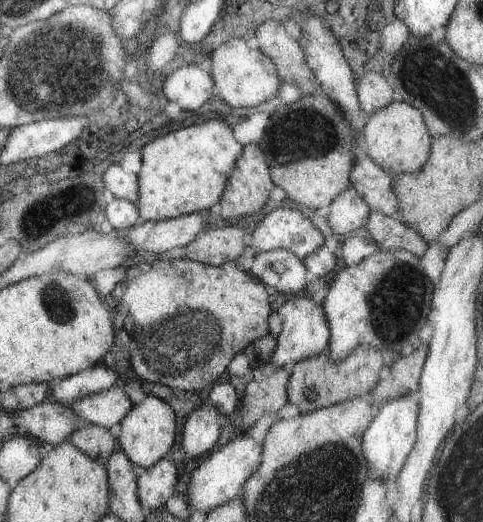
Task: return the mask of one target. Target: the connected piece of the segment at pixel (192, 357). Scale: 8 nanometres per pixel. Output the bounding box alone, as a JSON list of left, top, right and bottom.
[110,258,276,392]

